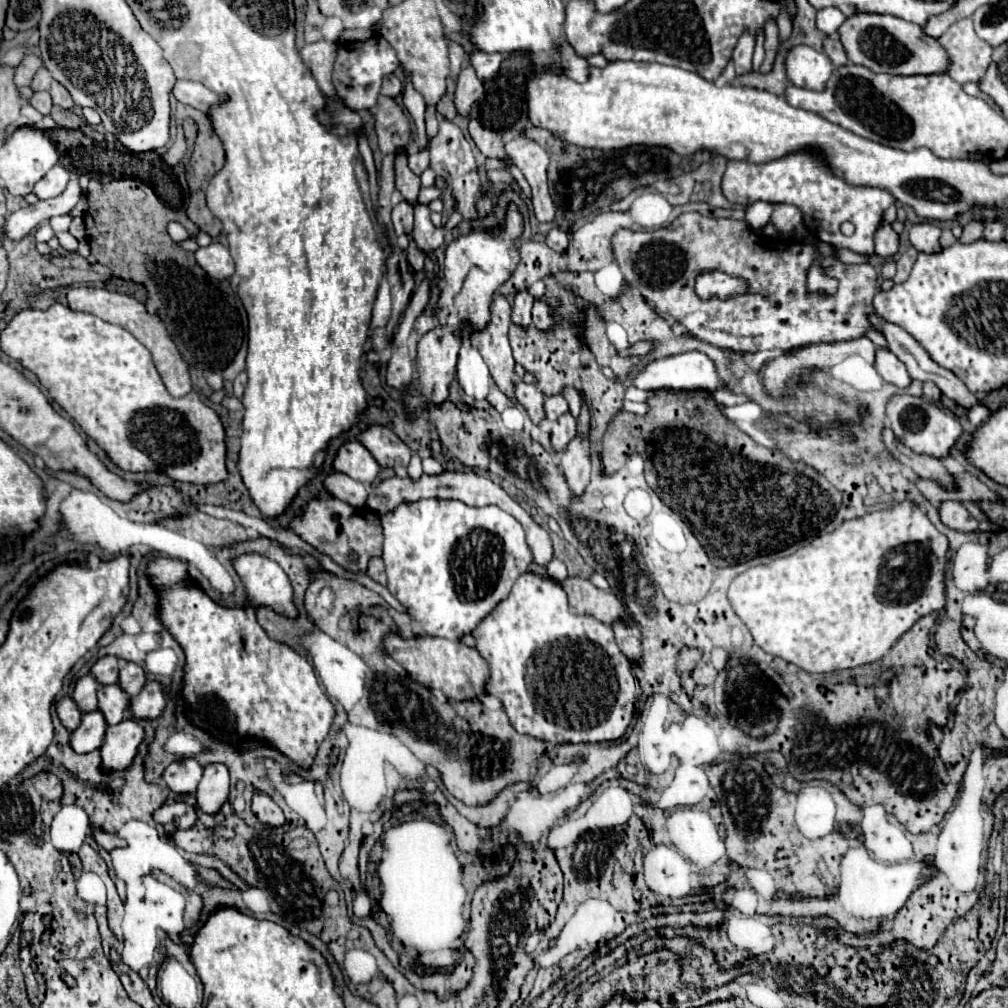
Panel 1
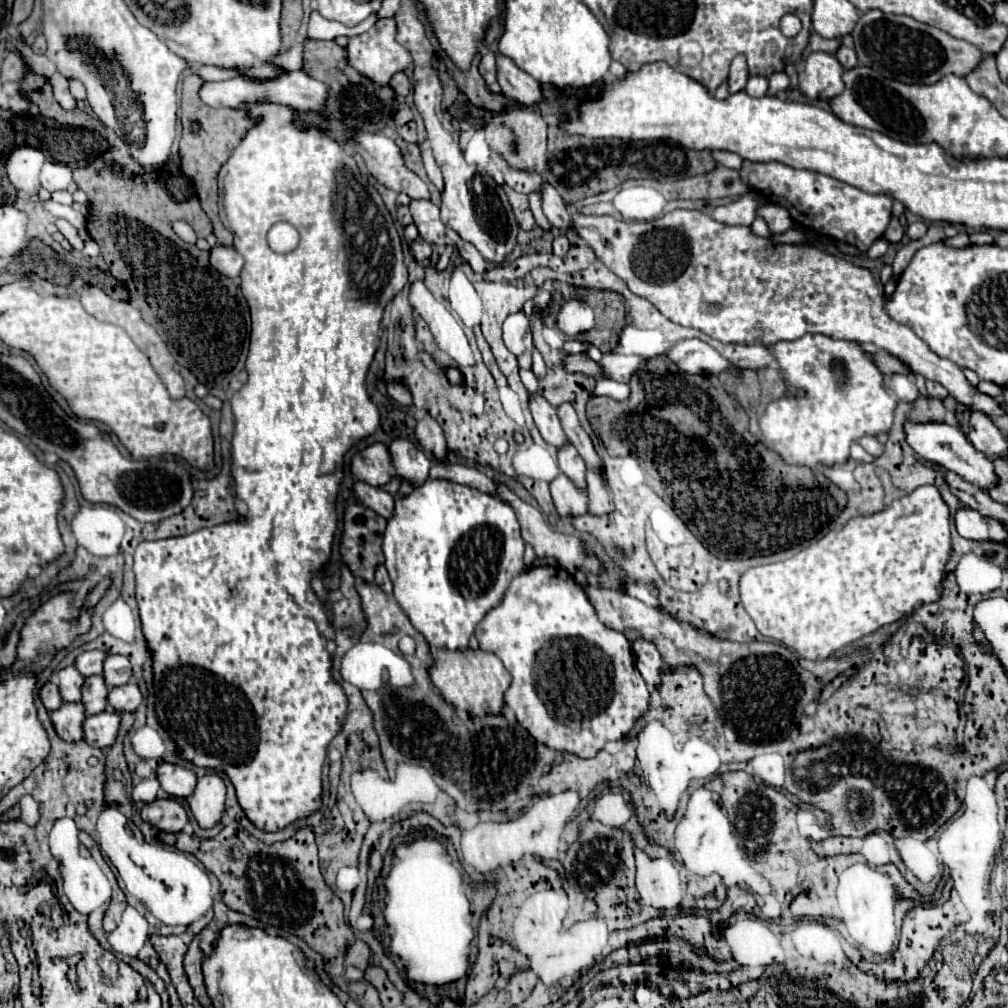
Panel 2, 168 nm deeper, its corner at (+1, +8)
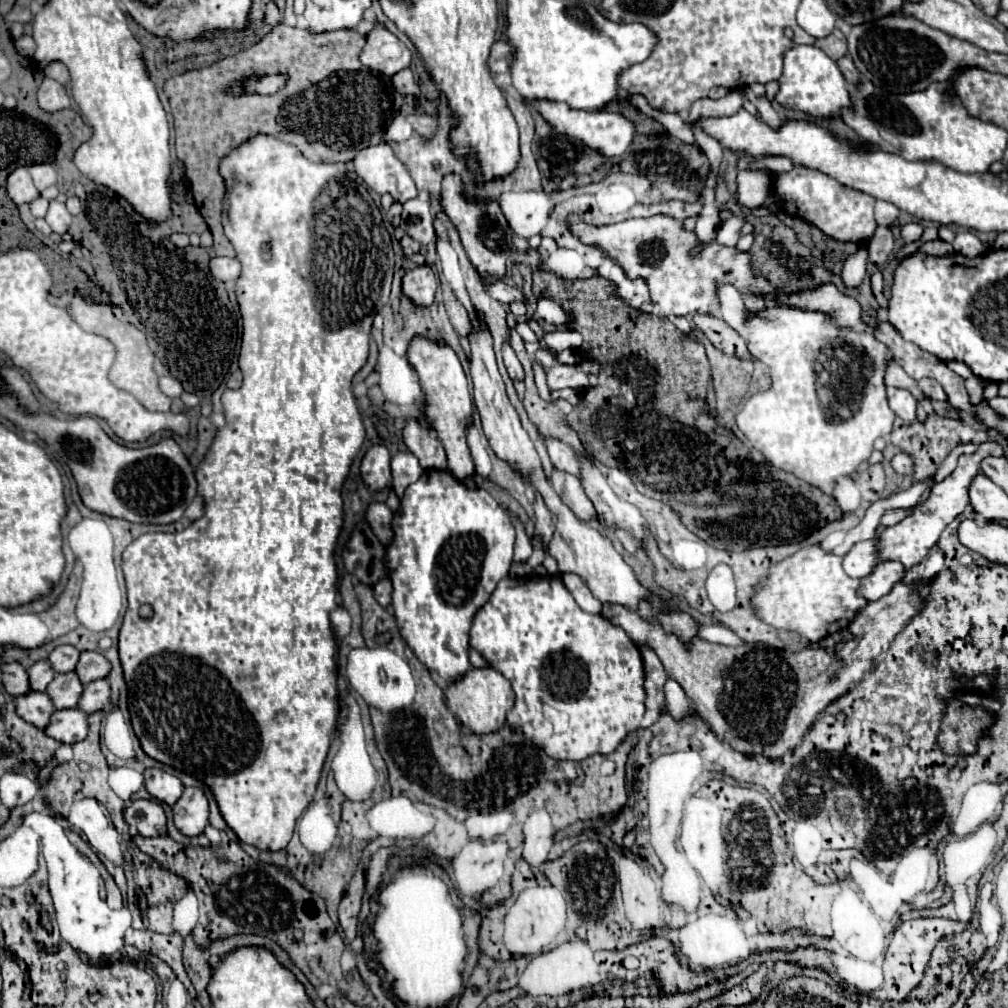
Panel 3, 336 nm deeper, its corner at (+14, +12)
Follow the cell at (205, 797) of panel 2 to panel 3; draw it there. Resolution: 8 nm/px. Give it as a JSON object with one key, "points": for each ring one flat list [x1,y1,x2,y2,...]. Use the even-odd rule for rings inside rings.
{"points":[[188,787,172,807,174,825,186,837,196,837,208,825,208,799,202,789]]}

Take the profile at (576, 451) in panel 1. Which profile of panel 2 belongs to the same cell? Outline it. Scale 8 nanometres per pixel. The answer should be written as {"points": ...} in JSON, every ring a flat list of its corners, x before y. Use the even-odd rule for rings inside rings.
{"points":[[563,473,551,481,551,495,559,515,583,515,587,511,587,489,583,487,583,491,579,491]]}

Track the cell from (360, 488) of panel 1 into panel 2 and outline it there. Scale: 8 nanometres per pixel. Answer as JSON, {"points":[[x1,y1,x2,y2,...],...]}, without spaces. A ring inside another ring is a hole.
{"points":[[355,481,353,491,365,507,371,507,375,513,383,515,385,519,389,519,393,515,393,497,387,491,383,491,381,487,373,487,363,481]]}

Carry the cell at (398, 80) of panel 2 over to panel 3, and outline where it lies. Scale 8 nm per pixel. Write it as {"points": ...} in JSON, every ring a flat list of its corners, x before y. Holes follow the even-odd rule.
{"points":[[410,69,398,71,398,73,392,77,392,83,394,83,394,87,396,87,400,93,404,93,404,95,408,95,408,93,410,93,410,95,418,95,418,85,416,85]]}

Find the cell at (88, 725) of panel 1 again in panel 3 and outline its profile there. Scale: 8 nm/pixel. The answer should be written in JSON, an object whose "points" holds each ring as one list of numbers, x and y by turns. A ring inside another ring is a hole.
{"points":[[28,691,26,695,14,697,16,711,22,719,36,725,38,729,44,729,50,721,50,715,54,713,54,705,46,693,40,691]]}

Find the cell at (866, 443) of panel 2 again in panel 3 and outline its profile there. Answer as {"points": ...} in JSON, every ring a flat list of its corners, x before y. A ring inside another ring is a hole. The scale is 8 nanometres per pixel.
{"points":[[900,453,892,459,892,467,902,475,912,475,914,473,914,459,910,459,910,455,906,455,906,453]]}

